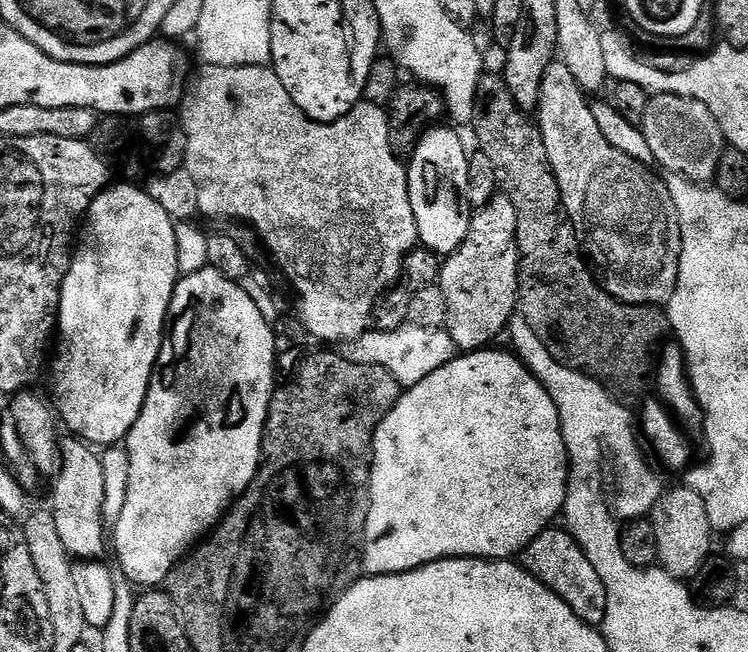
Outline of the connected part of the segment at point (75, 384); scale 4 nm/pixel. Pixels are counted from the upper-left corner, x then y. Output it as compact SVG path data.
M124 182L128 184L120 184L115 188L115 186L109 186L104 189L100 195L94 198L94 202L88 208L88 215L82 224L82 231L78 236L78 243L74 248L74 255L72 258L72 268L66 274L66 278L64 279L64 285L60 288L60 315L58 317L58 336L61 336L64 339L64 345L60 348L60 353L55 353L54 359L50 364L50 376L52 372L52 392L56 395L56 400L54 399L54 408L58 413L59 419L62 421L63 427L65 429L68 428L73 437L79 438L84 441L86 444L90 444L93 446L101 446L100 444L104 444L103 446L116 446L121 442L127 441L128 439L128 431L132 429L134 426L134 422L138 422L138 414L142 410L142 406L144 405L144 399L146 398L146 394L148 393L148 387L150 386L150 382L152 381L152 372L156 369L156 359L158 358L158 354L160 353L160 347L164 344L164 337L166 335L166 325L168 323L168 307L170 306L170 302L172 301L172 295L174 294L174 290L176 289L176 282L180 279L180 267L178 266L178 246L176 245L176 224L170 218L170 214L166 214L166 210L162 210L162 206L158 206L158 202L154 202L154 198L150 198L150 194L143 187L135 188L135 183L132 182Z

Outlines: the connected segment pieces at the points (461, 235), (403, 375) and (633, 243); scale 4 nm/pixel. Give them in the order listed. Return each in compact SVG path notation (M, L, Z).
M444 127L429 128L406 164L410 206L414 206L414 222L418 222L419 243L441 258L451 256L458 246L462 246L473 214L462 195L466 186L469 149L464 149L455 127Z
M406 323L398 330L389 332L363 332L358 338L339 345L338 351L346 358L346 362L358 362L362 366L382 366L382 370L394 374L401 389L407 390L422 382L422 378L430 378L434 370L446 363L444 344L446 345L444 328L423 328Z
M559 62L552 63L546 70L546 74L542 78L542 86L540 87L540 106L538 109L538 127L544 145L546 146L546 154L550 158L550 166L554 170L554 178L558 182L558 190L562 194L562 202L566 214L572 223L572 229L576 232L576 239L582 245L582 251L590 261L591 267L594 269L595 275L598 277L604 289L611 294L615 300L620 300L624 304L651 304L653 306L667 305L668 299L674 294L676 283L678 282L678 270L680 269L680 255L682 254L682 238L680 237L680 223L676 217L676 209L672 207L672 199L668 197L668 189L663 179L659 180L651 171L651 167L634 162L634 158L630 158L626 154L622 154L622 150L614 150L614 146L610 146L610 142L606 142L606 138L602 134L602 130L598 130L598 122L594 122L594 114L592 113L592 104L584 89L578 86L578 82L574 82L574 74L570 74L570 70L566 70L566 66Z

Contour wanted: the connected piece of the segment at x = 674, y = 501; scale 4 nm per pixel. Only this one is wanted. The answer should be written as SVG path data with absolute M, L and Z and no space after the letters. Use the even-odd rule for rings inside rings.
M669 487L652 508L650 519L654 526L654 538L658 542L658 564L668 575L684 582L695 576L702 565L708 563L713 555L714 529L710 526L710 518L706 518L706 502L698 498L693 488Z

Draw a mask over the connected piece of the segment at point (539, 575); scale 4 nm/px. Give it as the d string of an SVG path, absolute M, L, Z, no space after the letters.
M556 527L545 528L542 534L538 534L538 538L534 538L534 542L524 547L522 566L535 580L558 594L558 598L562 598L562 602L566 602L566 606L570 606L570 610L582 618L582 622L593 626L603 625L608 605L606 586L602 578L598 578L598 570L590 566L590 558L586 558L582 546L578 546L572 533L563 527Z

